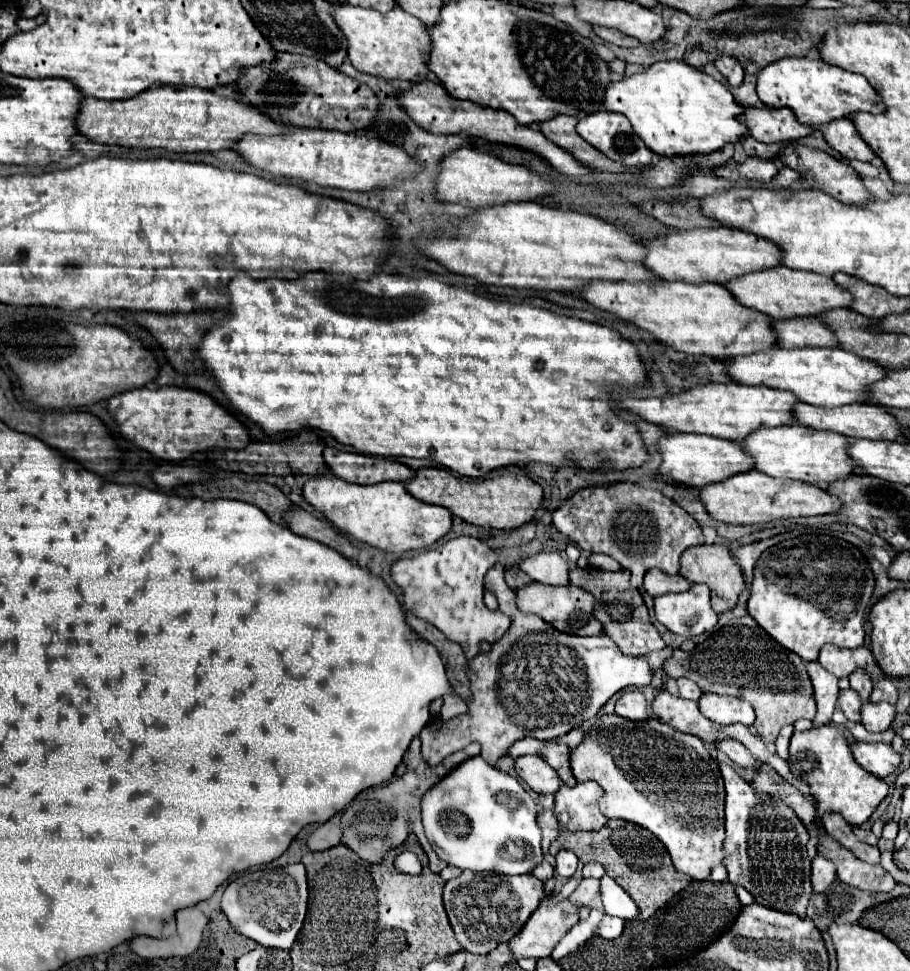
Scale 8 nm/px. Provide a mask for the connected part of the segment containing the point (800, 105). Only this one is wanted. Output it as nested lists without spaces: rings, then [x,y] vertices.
[[[808,57],[780,59],[778,63],[770,63],[764,69],[760,69],[756,93],[760,101],[768,107],[790,107],[796,119],[810,127],[822,127],[832,119],[850,117],[856,111],[884,111],[884,103],[880,101],[878,93],[862,75],[836,65],[828,65],[822,59]]]

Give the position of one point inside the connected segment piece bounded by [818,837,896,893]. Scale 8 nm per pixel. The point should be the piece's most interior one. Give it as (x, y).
(851, 870)

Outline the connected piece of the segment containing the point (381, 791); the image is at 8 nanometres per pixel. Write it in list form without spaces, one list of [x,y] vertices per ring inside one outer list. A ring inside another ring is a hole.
[[[414,739],[410,749],[404,755],[404,763],[408,765],[406,775],[394,777],[386,785],[370,787],[370,789],[362,791],[350,805],[346,805],[346,809],[342,813],[342,831],[344,831],[342,833],[342,843],[348,845],[354,853],[358,853],[362,859],[366,859],[370,863],[376,863],[376,861],[380,861],[384,857],[386,851],[398,847],[406,839],[408,831],[412,831],[418,837],[424,853],[428,855],[432,871],[440,873],[446,867],[446,861],[442,861],[434,853],[434,849],[430,847],[430,843],[428,843],[428,839],[424,835],[424,827],[422,827],[422,819],[420,819],[420,801],[422,801],[422,797],[424,797],[424,793],[428,789],[432,789],[436,783],[440,783],[444,779],[444,775],[448,775],[460,763],[464,763],[466,759],[472,759],[476,755],[480,755],[480,745],[472,743],[466,749],[454,753],[454,761],[444,761],[444,763],[440,763],[436,767],[430,767],[422,759],[420,739]]]

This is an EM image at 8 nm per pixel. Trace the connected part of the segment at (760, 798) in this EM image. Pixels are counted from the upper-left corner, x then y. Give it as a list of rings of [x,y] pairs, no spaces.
[[[720,763],[720,773],[724,777],[726,785],[726,839],[724,839],[724,865],[728,869],[728,881],[732,885],[744,887],[756,903],[776,909],[794,913],[798,917],[806,917],[808,899],[812,895],[812,883],[810,883],[810,857],[808,857],[808,831],[804,823],[782,803],[782,799],[774,799],[772,795],[758,793],[754,787],[742,779],[732,765]]]

